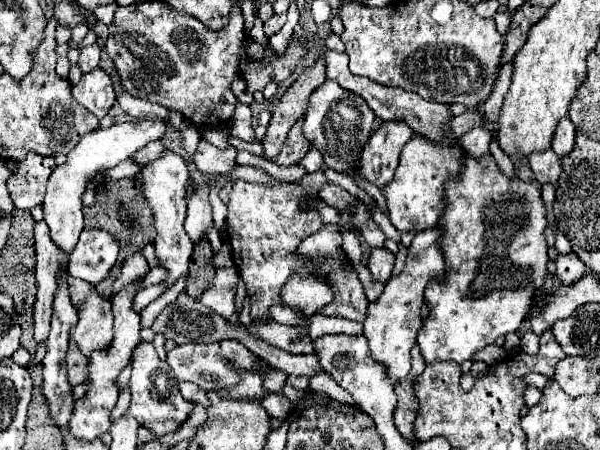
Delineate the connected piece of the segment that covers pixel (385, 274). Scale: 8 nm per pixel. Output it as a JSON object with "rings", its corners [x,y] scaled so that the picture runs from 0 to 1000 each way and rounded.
{"rings":[[[623,551],[613,578],[613,600],[620,604],[623,622],[630,627],[643,627],[653,609],[653,591],[657,591],[657,564],[647,560],[643,551]]]}

